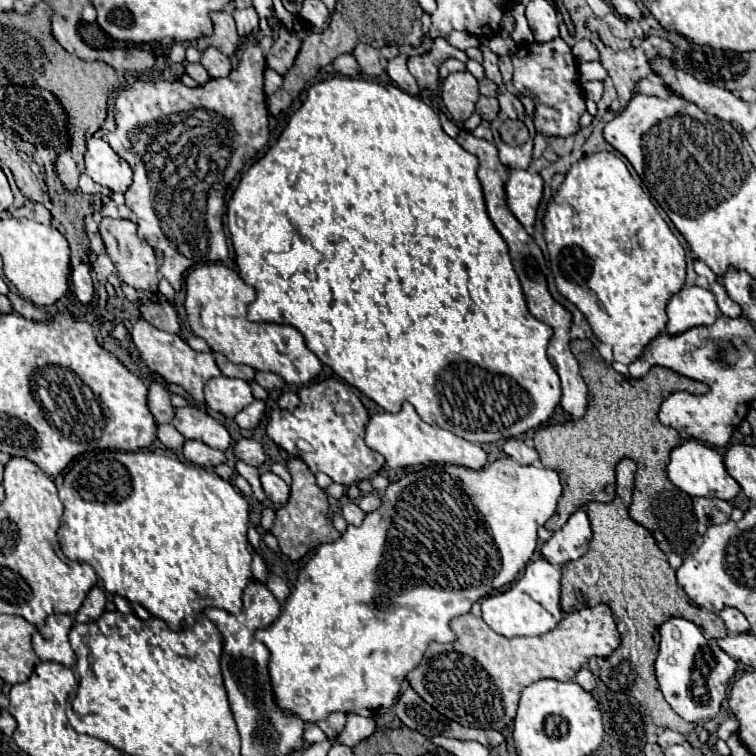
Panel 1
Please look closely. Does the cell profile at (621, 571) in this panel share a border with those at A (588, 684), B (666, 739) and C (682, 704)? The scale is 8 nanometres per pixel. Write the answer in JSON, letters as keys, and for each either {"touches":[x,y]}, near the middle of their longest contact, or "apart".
{"A":{"touches":[592,673]},"B":{"touches":[673,730]},"C":{"touches":[656,657]}}

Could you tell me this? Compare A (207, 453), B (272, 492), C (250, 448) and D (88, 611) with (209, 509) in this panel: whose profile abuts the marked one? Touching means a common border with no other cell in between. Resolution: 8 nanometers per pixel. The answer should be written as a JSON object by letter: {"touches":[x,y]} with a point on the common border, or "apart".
{"A":{"touches":[196,464]},"B":"apart","C":"apart","D":{"touches":[103,589]}}

